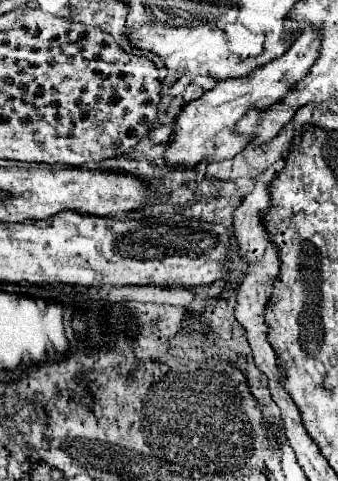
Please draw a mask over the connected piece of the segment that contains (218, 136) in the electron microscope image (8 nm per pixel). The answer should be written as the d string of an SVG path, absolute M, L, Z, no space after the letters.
M306 29L306 33L302 33L302 37L298 37L282 57L270 61L268 65L260 67L248 77L218 81L212 91L206 91L200 99L182 107L174 123L172 133L174 137L172 141L168 141L168 149L164 151L164 163L168 167L194 169L200 163L224 161L240 153L250 139L234 133L236 121L248 109L262 111L274 105L274 101L282 99L288 93L288 89L294 89L296 81L300 81L308 73L310 65L316 59L318 59L318 33L314 33L314 29Z

